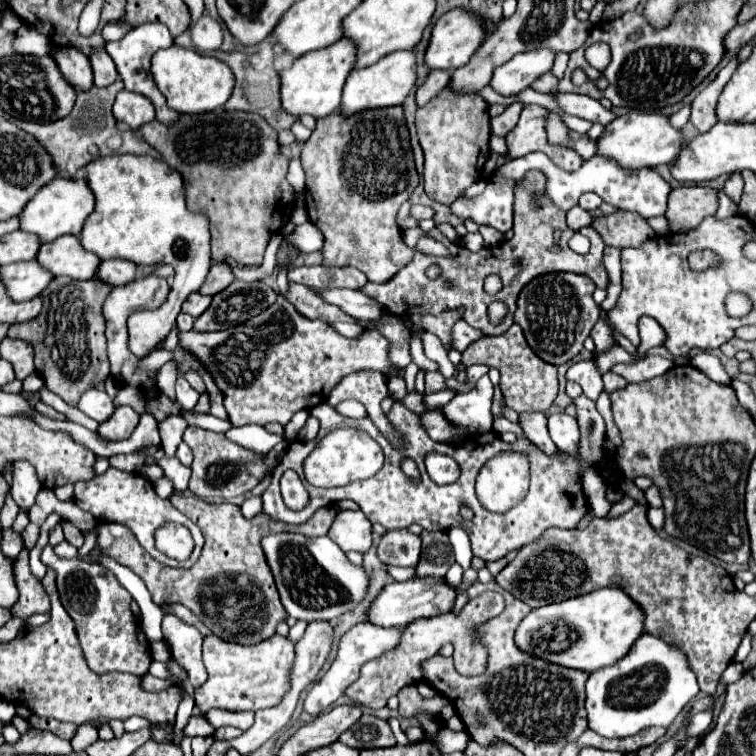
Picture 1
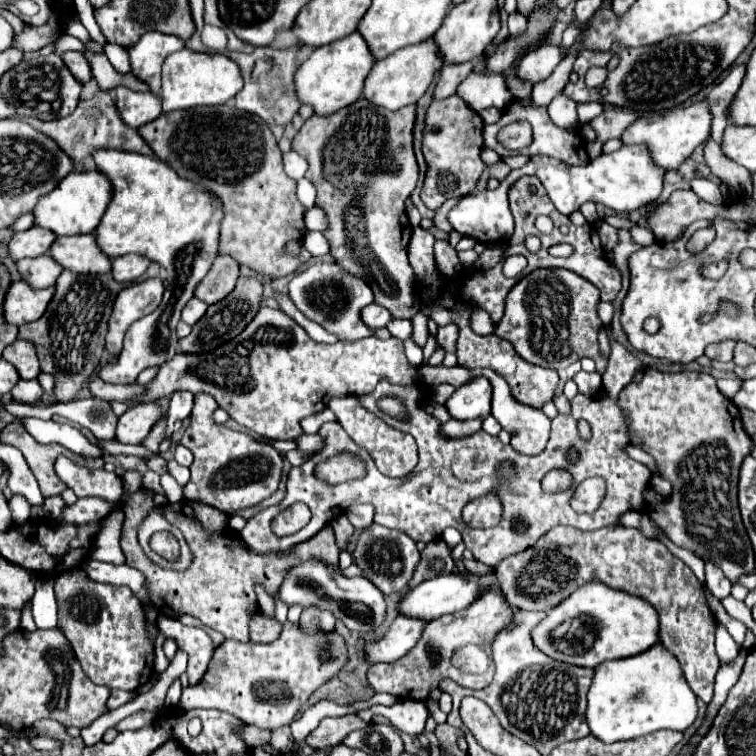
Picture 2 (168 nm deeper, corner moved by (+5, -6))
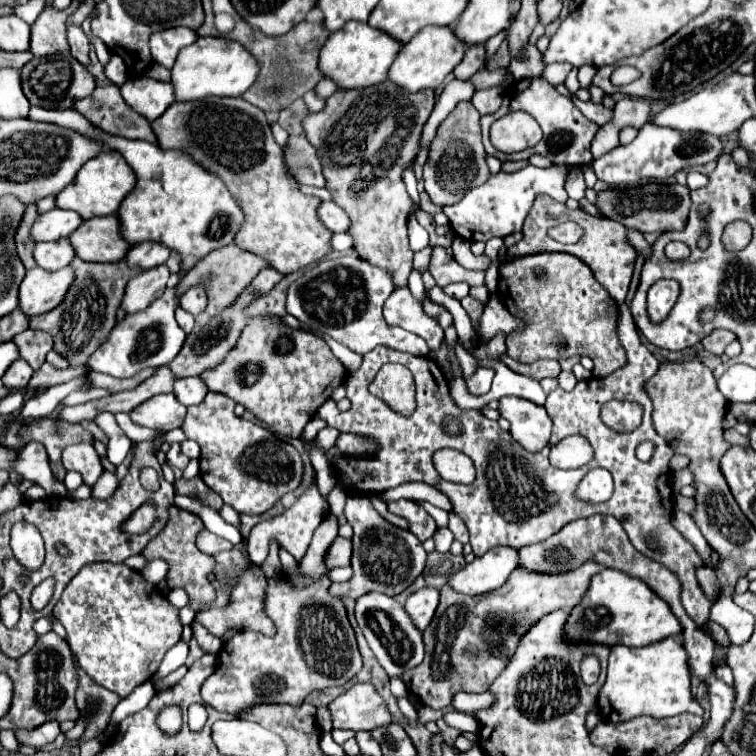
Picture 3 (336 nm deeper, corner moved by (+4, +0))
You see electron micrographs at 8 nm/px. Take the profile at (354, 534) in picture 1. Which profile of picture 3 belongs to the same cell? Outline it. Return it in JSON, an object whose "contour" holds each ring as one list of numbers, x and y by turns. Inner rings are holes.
{"contour":[[335,486,329,494,329,506,331,506,331,512,335,516,341,516,343,514,343,502,347,498,347,492,341,488,341,486]]}

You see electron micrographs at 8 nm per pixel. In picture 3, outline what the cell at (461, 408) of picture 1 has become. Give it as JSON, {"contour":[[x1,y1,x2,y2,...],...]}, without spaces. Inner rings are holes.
{"contour":[[477,368,477,372,467,380,469,392,475,394,475,396,487,394,489,388,491,388,493,376,495,376,495,370,493,370,493,368]]}

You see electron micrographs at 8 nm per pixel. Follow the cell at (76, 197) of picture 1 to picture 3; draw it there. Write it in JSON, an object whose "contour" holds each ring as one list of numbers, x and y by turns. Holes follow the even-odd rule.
{"contour":[[105,150,81,166,75,180,63,192,57,194,57,206,79,212,83,220,115,214,121,202,125,200,125,196,135,188,135,182,137,176,131,170,131,166,125,162,125,158,115,150]]}

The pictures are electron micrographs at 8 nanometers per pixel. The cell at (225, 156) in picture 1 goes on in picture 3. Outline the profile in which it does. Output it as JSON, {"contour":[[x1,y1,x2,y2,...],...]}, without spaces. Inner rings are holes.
{"contour":[[217,96,195,102,173,102,165,110,165,114,153,122,153,128,159,146,163,150,187,152,193,160,203,164,207,170,215,172,227,184,231,194,239,200,239,206,247,216,247,224,243,224,239,236,235,236,235,244,239,244,239,248,267,258,269,266,273,266,283,274,305,268,311,262,311,256,327,256,329,252,333,252,331,248,333,232,325,228,325,224,317,216,321,200,315,196,301,194,301,190,295,188,295,182,291,180,291,176,287,176,287,168,283,164,283,150,275,142,269,122,259,108,245,102,243,98,217,98]]}

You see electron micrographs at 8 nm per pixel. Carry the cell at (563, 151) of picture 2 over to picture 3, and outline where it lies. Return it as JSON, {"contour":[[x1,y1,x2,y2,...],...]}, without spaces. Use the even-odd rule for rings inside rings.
{"contour":[[525,78,525,80,519,80,515,82,511,88,507,88,507,92,503,94,503,104,499,108,499,112,495,114,487,114,487,116,481,116,481,130,483,130,483,144,485,144,485,150,487,154,499,158,501,162,505,160,521,160,521,158,529,158,533,154,541,154,549,160,553,160,555,164,567,164,567,166,583,166,583,164,589,164,591,162,591,140,595,136,595,132,599,130,599,126,591,120,587,120,581,110,563,94,559,94,545,78],[511,110,523,110,527,114,531,114,541,130,543,130,543,138,537,146,533,148,527,148,525,152,517,152,517,154,503,154,499,152,495,146,491,146,489,142,489,126,505,116,505,112,511,112]]}

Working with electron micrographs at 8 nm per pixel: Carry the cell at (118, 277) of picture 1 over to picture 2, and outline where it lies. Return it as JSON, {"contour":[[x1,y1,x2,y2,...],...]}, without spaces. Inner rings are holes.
{"contour":[[138,254,120,256,112,260,112,276,116,282,134,282,146,272,148,266,150,266,150,260]]}

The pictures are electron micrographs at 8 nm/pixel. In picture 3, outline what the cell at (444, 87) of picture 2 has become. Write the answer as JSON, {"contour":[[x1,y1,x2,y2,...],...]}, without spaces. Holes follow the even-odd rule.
{"contour":[[473,44,467,48,467,56,463,58,463,62,455,68,455,76,459,80,467,80,471,78,475,72,479,72,485,64,485,56,487,56,487,50,485,50,485,44]]}

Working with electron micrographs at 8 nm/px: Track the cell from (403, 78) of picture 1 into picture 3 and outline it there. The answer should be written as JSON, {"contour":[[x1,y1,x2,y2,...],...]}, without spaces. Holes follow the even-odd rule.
{"contour":[[431,26,423,28,411,42,403,44,403,52,399,52,395,64,391,66,389,80,407,88,409,92,419,92,423,88,437,88,447,74,455,70,455,66,463,60,467,44,461,42,451,26]]}

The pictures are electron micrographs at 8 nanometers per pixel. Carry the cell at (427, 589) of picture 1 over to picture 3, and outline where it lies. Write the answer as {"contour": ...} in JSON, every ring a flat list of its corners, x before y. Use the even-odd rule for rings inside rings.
{"contour":[[491,548,483,558,475,558,461,572,451,576,449,586,471,596,485,594,501,588,517,566,519,554,515,548]]}

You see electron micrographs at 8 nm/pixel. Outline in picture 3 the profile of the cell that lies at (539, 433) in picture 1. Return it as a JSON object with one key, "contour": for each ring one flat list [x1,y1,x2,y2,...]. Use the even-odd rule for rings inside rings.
{"contour":[[505,396,499,400,499,414,511,422,511,436,529,452,539,452,549,444,551,418,543,406,525,398]]}

